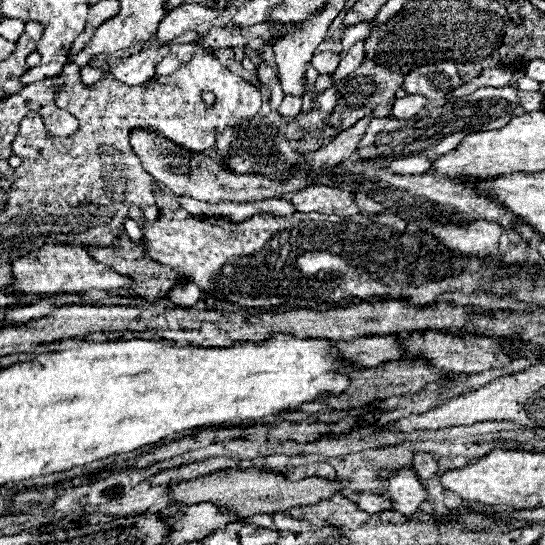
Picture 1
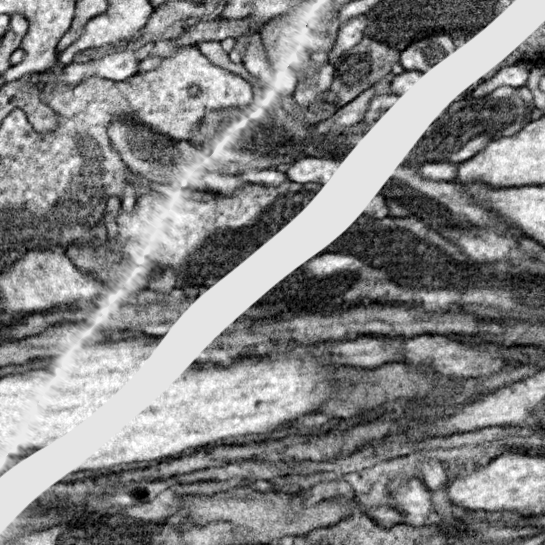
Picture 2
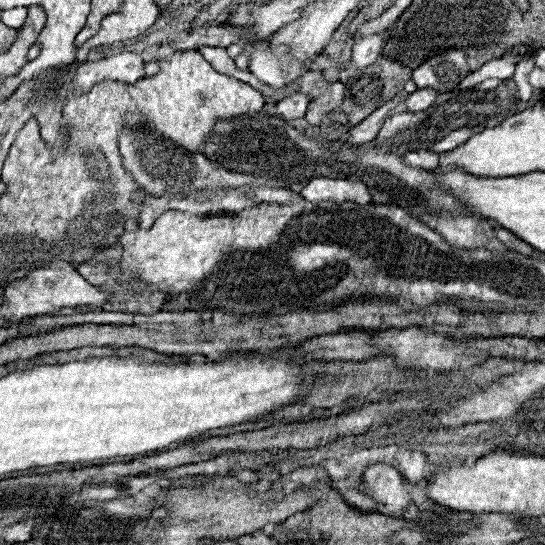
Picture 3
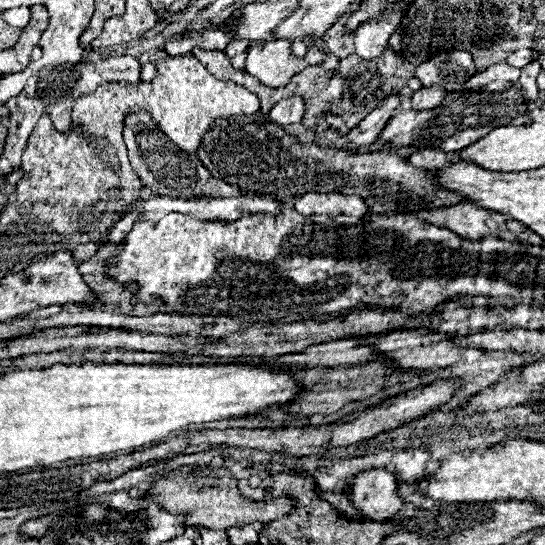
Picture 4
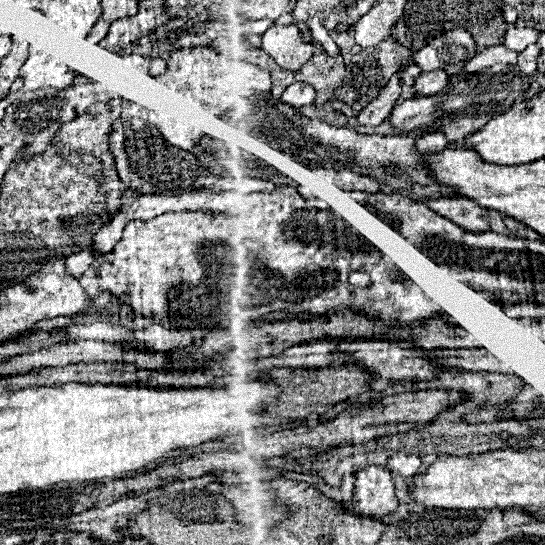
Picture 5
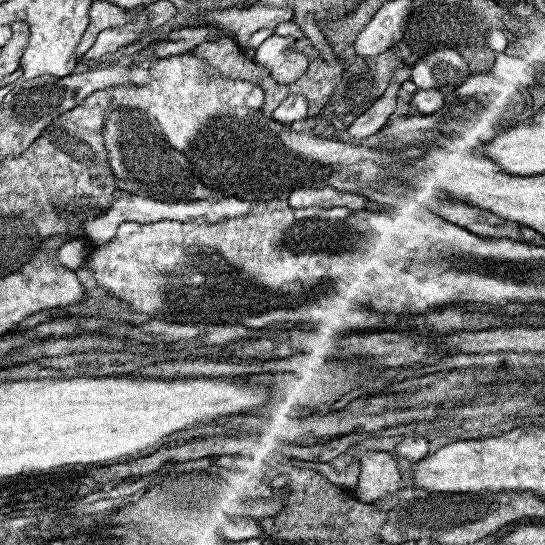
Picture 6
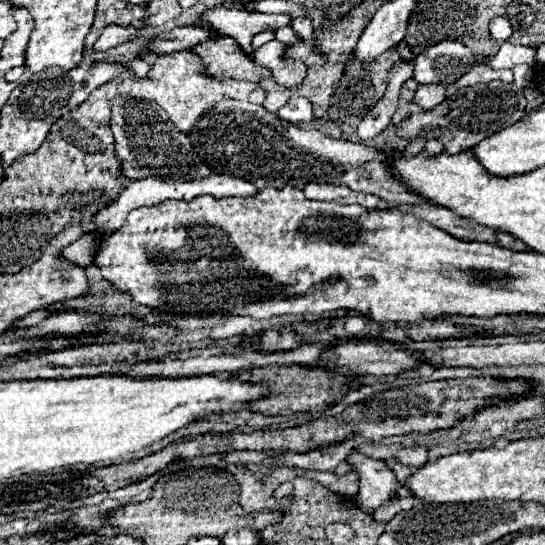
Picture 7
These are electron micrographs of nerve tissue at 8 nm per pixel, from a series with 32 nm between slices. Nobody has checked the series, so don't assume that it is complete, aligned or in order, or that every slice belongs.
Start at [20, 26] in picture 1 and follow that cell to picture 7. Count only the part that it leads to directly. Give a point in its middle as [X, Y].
[2, 27]

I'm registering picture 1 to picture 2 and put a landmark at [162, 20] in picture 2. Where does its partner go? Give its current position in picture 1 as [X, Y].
[175, 24]

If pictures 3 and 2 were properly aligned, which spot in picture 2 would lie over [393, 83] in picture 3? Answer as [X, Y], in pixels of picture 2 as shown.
[380, 64]

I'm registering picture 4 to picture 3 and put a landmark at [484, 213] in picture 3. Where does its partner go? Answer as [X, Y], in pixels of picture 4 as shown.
[498, 206]

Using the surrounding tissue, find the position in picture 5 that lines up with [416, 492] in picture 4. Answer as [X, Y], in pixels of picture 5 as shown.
[412, 494]

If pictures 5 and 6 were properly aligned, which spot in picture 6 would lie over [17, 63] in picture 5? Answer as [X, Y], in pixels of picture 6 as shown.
[18, 52]

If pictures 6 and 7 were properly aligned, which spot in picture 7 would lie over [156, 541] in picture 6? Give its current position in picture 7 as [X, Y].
[163, 540]

